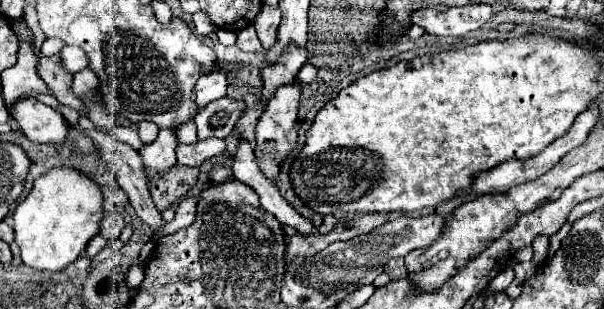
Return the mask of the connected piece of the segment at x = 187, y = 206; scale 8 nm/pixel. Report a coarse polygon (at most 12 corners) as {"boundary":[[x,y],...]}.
{"boundary":[[196,197],[182,199],[174,221],[151,237],[166,236],[188,227],[196,217]]}

